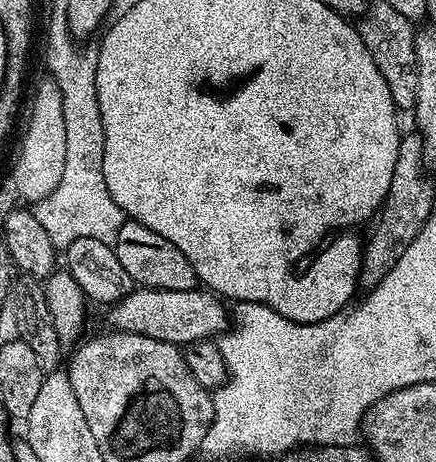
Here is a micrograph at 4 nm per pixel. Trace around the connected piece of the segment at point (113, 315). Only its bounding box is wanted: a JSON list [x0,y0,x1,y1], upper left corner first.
[110,287,227,347]

